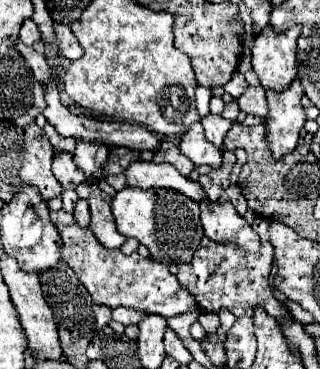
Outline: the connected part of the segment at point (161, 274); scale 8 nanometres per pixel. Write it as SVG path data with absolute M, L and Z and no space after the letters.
M51 211L51 223L57 227L63 239L63 261L75 271L77 279L87 287L95 303L115 307L131 307L141 313L157 313L163 317L179 315L187 309L195 309L197 301L191 297L169 273L167 265L161 265L155 259L143 259L137 251L125 257L119 249L105 249L91 229L83 229L75 223L71 213Z

